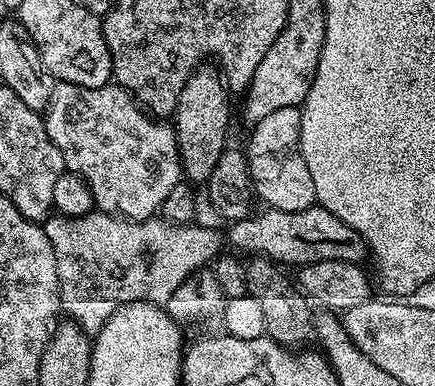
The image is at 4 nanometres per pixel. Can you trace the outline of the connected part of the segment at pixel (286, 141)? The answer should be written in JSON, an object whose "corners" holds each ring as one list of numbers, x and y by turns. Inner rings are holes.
{"corners":[[295,107,273,110,252,127,249,146,245,148,256,197,260,197,268,207,289,210,290,213,300,212,316,203,313,178,298,151,300,114,301,110]]}

